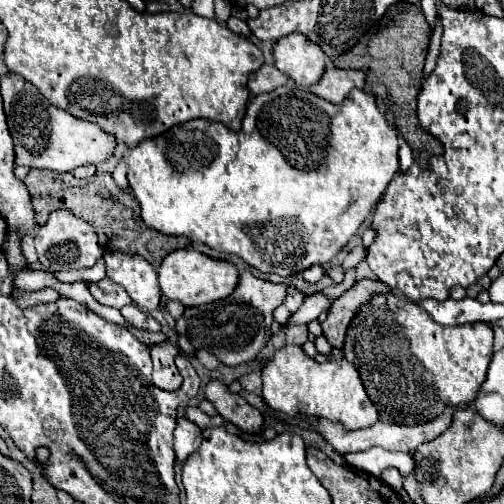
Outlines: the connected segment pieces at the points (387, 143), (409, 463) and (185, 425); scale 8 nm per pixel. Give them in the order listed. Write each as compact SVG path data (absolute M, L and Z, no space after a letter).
M280 86L268 94L254 96L246 108L246 116L242 120L240 132L228 130L224 124L214 122L214 120L204 120L204 118L190 120L184 124L172 126L168 132L164 132L160 136L154 136L154 138L140 142L140 146L130 150L126 164L128 164L130 190L136 196L136 200L140 200L142 218L150 228L154 228L162 234L176 234L176 236L186 236L190 240L198 240L218 252L236 254L246 264L254 266L256 270L266 272L266 274L278 274L282 278L292 276L292 274L300 274L314 264L330 262L348 244L348 240L356 234L360 224L372 214L374 206L384 196L386 186L400 170L398 134L396 134L396 130L390 128L386 116L378 110L376 98L372 94L356 88L346 96L346 100L342 104L330 104L318 96L312 96L306 88L300 88L300 86L296 86L296 88Z
M372 446L364 452L354 452L354 454L344 454L344 460L362 470L362 472L368 472L372 476L378 477L382 470L388 467L398 468L404 476L408 476L412 470L414 470L414 460L404 454L404 452L390 452L390 450L384 450L380 446Z
M180 418L174 430L174 454L178 462L184 462L190 454L194 454L200 448L202 442L202 430L188 422L188 418Z

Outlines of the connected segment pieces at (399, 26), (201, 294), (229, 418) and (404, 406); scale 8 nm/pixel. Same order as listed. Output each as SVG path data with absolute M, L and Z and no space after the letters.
M398 2L354 48L332 60L334 66L338 68L356 68L366 74L366 84L372 88L372 94L378 100L384 100L384 110L390 112L390 122L412 148L414 162L420 168L428 166L430 156L442 154L440 142L436 142L436 138L432 138L428 132L420 130L420 124L416 122L416 96L422 86L426 48L428 48L428 24L424 14L414 4Z
M180 248L162 260L158 270L158 282L168 300L178 300L184 306L198 306L214 302L218 298L226 298L238 284L238 272L230 262L212 260L196 250Z
M210 380L206 386L206 400L210 400L218 414L224 416L226 422L232 422L246 434L260 434L264 416L260 410L252 408L242 396L232 394L220 380Z
M394 292L372 294L370 304L360 306L354 316L356 318L352 318L348 326L342 352L344 358L356 366L368 398L378 410L380 422L410 426L418 422L430 422L446 406L472 404L472 398L476 398L480 384L486 378L492 358L494 334L488 324L480 322L472 326L440 326L418 304Z

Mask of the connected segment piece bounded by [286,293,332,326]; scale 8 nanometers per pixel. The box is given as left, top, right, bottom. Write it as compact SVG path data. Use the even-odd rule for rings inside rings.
M321 293L308 296L304 299L299 309L292 314L286 326L308 323L315 320L324 310L327 311L331 304L331 301Z

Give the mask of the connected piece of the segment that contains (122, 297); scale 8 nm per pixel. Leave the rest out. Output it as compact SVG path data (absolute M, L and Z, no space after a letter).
M104 278L102 282L92 284L90 288L92 288L92 296L94 296L100 304L104 304L104 306L122 308L122 306L126 306L126 304L132 302L130 296L128 296L128 292L126 292L120 284L112 282L110 278Z

